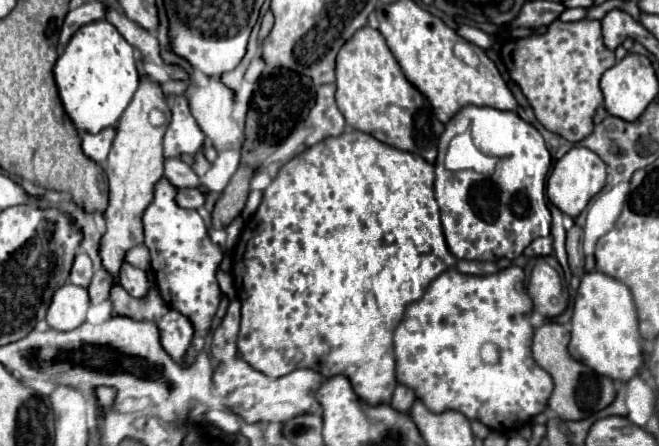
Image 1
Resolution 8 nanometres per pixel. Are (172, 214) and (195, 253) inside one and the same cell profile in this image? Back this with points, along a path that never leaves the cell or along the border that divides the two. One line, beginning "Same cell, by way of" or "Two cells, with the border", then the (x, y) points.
Same cell, by way of (185, 225)

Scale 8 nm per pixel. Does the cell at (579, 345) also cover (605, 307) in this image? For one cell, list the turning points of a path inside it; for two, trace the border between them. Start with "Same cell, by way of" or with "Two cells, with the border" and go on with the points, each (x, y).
Same cell, by way of (595, 327)

